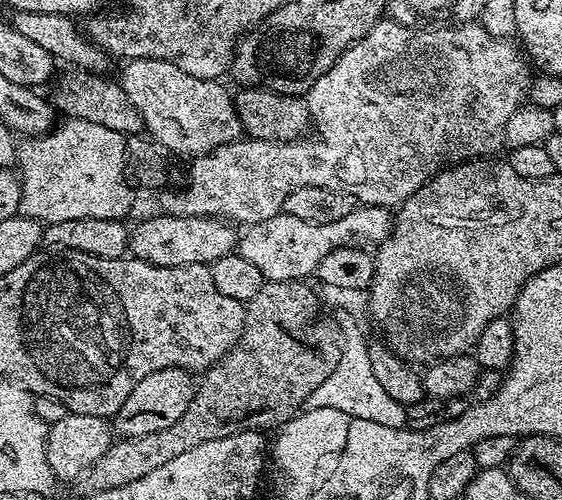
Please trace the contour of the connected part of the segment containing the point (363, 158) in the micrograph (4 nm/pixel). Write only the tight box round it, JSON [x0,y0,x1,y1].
[160,20,531,226]

